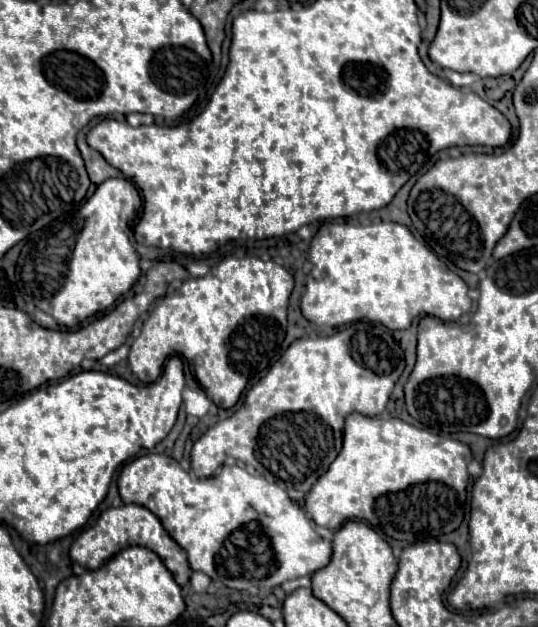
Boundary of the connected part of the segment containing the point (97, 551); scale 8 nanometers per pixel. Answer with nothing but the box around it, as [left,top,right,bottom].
[70,504,190,586]

